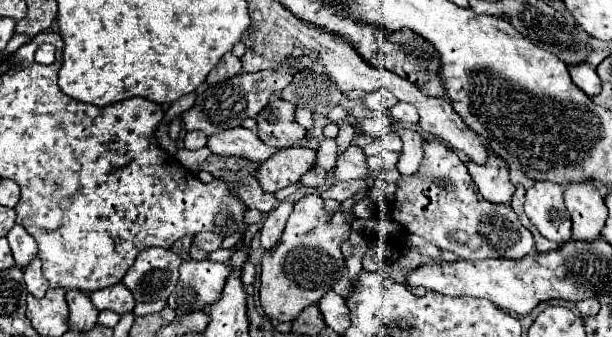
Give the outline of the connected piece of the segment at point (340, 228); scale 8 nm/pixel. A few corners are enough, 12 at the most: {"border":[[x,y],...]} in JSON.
{"border":[[295,204],[261,264],[261,306],[293,320],[341,280],[347,214]]}

